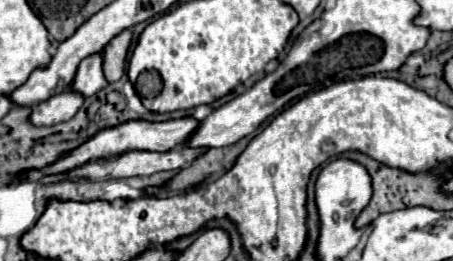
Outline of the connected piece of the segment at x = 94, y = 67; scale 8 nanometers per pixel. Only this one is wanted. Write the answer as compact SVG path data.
M94 53L94 55L88 55L86 59L82 59L78 65L72 89L80 91L84 97L96 95L100 89L104 89L108 85L108 81L102 71L102 61L104 61L102 53Z

